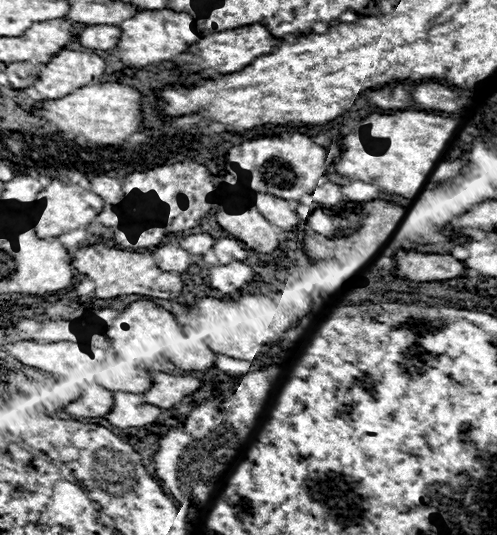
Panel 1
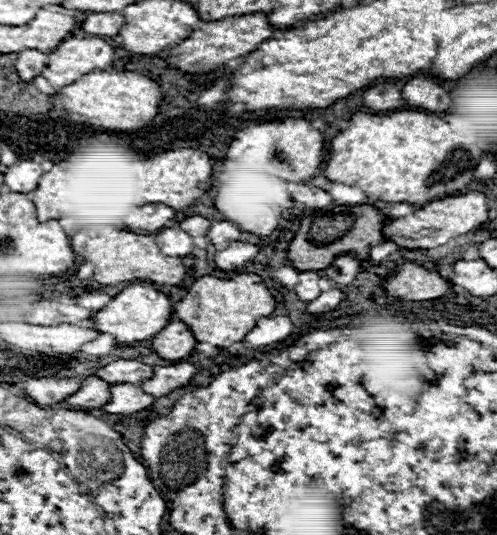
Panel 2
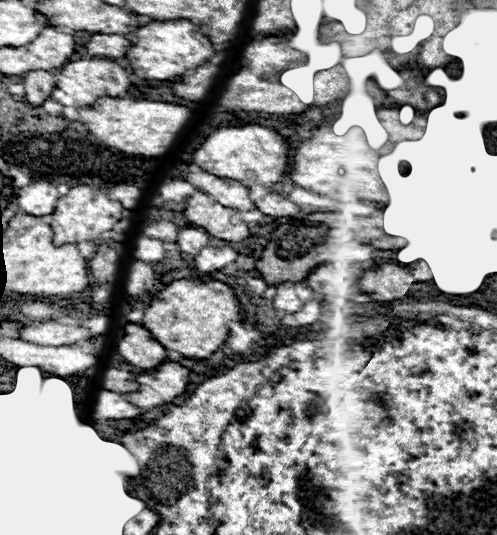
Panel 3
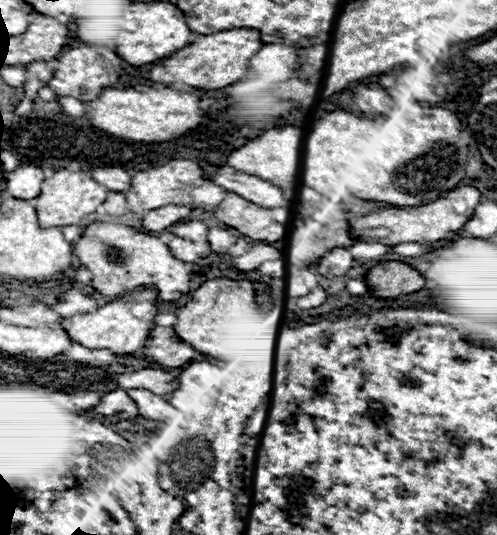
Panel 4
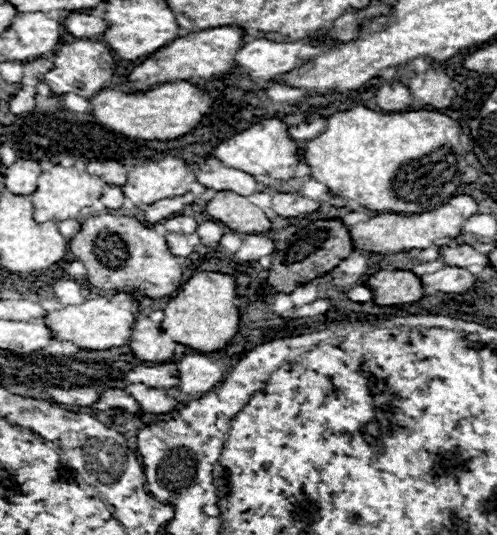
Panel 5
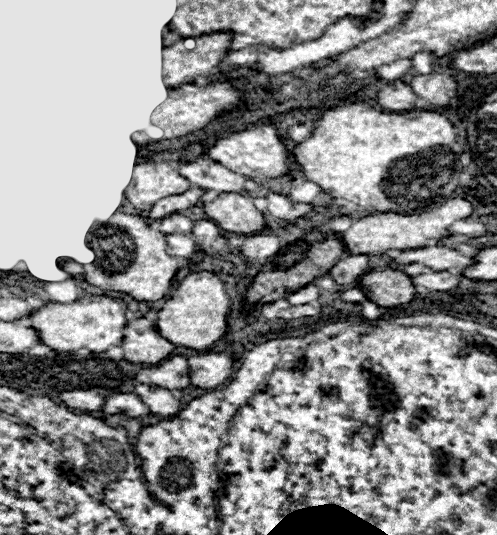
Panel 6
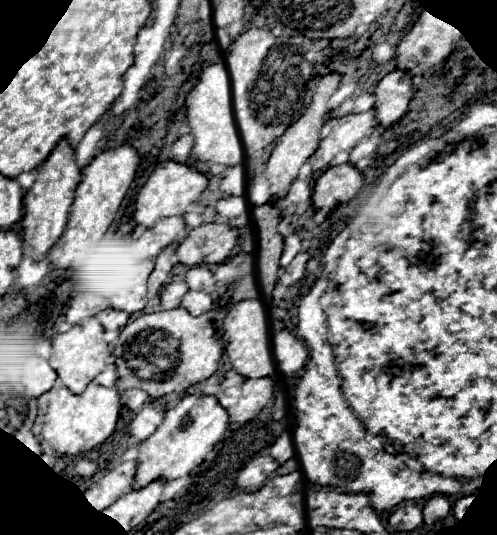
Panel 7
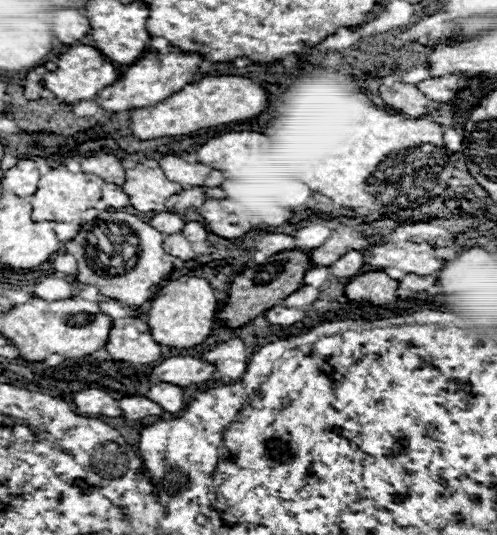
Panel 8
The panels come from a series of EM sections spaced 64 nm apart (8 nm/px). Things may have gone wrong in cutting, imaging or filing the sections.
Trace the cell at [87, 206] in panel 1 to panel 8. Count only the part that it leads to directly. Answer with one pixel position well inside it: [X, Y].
[63, 196]

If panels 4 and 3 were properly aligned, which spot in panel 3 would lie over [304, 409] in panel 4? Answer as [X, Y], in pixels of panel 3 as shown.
[297, 426]

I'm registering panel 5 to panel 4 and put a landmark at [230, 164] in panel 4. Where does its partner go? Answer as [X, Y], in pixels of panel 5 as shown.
[221, 157]

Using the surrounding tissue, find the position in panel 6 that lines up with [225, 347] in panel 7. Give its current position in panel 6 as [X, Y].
[163, 295]

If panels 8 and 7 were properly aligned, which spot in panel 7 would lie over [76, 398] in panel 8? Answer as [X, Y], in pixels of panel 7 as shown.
[243, 481]

